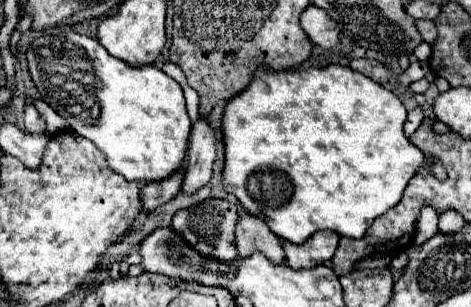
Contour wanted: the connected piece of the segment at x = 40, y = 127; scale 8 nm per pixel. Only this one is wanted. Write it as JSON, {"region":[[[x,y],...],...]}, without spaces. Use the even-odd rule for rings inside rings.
{"region":[[[30,104],[26,106],[26,118],[24,118],[24,122],[26,122],[26,130],[28,130],[28,132],[32,132],[32,134],[48,134],[46,122],[40,120],[40,114],[38,114],[36,108],[30,106]]]}

